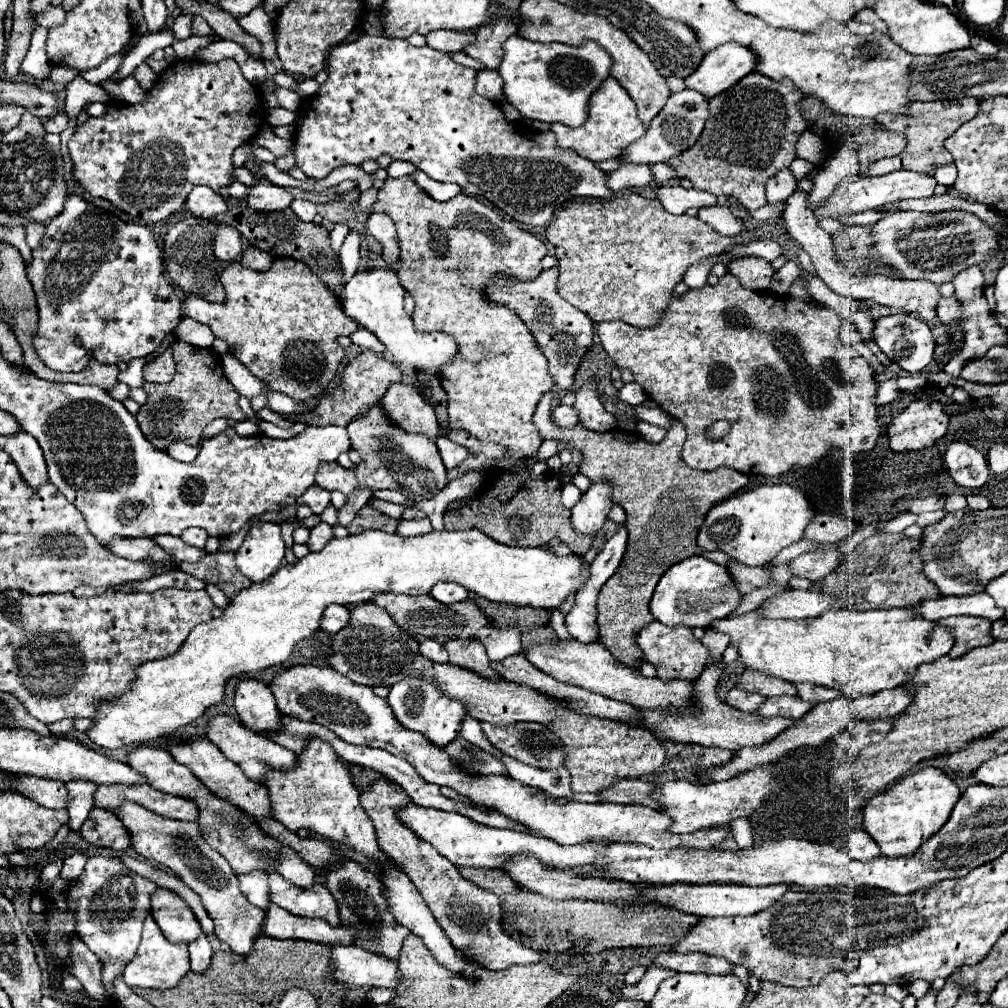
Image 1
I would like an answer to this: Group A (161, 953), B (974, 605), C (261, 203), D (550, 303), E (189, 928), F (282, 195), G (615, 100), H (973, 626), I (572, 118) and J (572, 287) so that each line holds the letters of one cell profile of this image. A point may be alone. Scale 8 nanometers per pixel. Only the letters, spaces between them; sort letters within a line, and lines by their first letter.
A
B
C F
D
E
G
H
I
J

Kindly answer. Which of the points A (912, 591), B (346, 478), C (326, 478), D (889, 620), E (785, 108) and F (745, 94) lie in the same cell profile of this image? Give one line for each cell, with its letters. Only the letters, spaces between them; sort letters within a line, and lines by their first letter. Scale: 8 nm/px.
A
B C
D
E F

